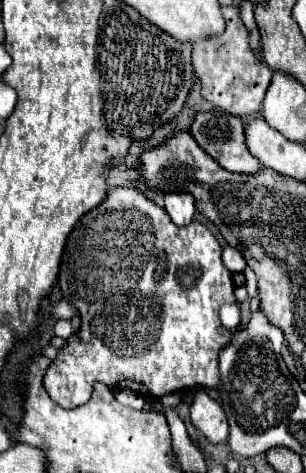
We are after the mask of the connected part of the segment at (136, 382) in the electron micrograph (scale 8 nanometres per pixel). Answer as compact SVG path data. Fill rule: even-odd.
M111 188L105 202L101 202L97 208L93 208L89 214L85 214L81 218L81 222L73 228L65 254L63 254L63 262L61 262L61 272L59 272L59 286L65 294L65 298L71 302L71 306L79 312L81 316L81 328L77 336L69 338L69 344L65 348L59 350L57 358L53 360L53 364L49 366L47 374L45 374L45 390L49 392L49 396L61 406L61 408L77 408L81 404L85 404L91 398L91 390L95 382L103 382L109 388L129 388L137 394L145 394L145 396L163 396L167 392L179 392L179 390L189 390L189 388L213 388L219 384L219 352L231 344L233 340L233 330L225 330L223 334L219 332L221 328L221 320L219 320L219 308L223 304L237 304L235 300L235 284L233 284L233 274L227 270L227 266L221 260L221 244L219 240L213 236L213 232L199 224L199 222L191 222L189 226L175 226L169 218L169 214L157 206L155 202L147 200L143 192L135 190L135 188Z

